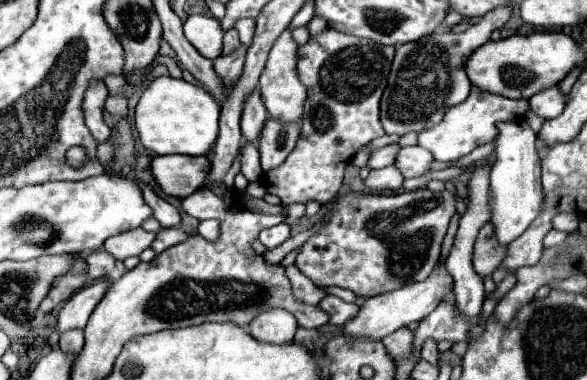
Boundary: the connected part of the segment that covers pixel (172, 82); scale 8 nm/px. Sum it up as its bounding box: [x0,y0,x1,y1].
[135,76,221,154]

